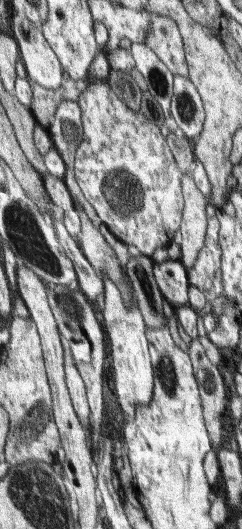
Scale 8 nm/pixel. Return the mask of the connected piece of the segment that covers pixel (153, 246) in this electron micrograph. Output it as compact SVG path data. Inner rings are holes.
M89 77L86 82L86 89L81 92L76 101L78 106L80 106L84 139L80 141L78 149L76 149L74 168L75 182L78 184L86 201L95 208L96 214L101 218L101 222L108 226L112 234L118 237L123 243L136 246L142 255L150 257L154 250L158 250L158 248L166 248L168 242L174 238L176 230L180 228L180 218L183 218L183 209L186 207L186 200L183 199L183 188L180 188L180 176L182 176L182 172L180 172L180 168L176 166L176 162L174 162L175 156L172 156L173 152L170 152L170 148L168 148L164 136L160 134L161 128L158 128L152 120L148 120L148 118L146 118L141 112L133 111L127 104L124 104L124 102L122 102L122 100L120 100L120 98L118 98L118 96L116 96L111 90L111 87L107 82L101 82L100 80L90 82Z

